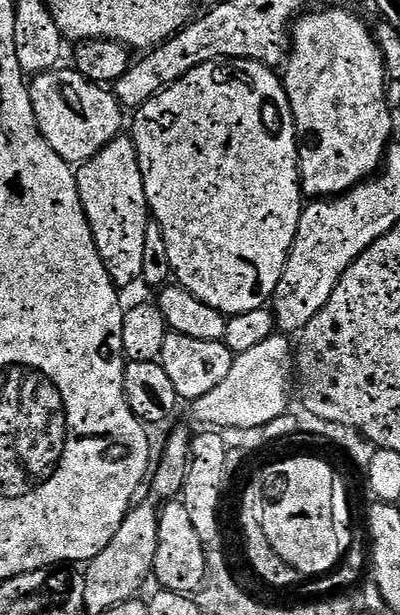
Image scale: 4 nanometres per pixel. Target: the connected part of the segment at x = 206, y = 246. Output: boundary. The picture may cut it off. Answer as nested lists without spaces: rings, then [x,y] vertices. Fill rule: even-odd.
[[[214,59],[205,65],[197,65],[197,69],[189,69],[185,77],[157,93],[157,97],[145,101],[145,105],[134,112],[135,120],[132,123],[130,120],[129,123],[129,135],[133,140],[134,154],[137,156],[137,169],[143,174],[147,205],[154,222],[159,223],[165,233],[165,245],[169,248],[169,265],[178,286],[228,317],[267,307],[272,302],[291,246],[299,232],[299,222],[305,206],[303,184],[299,177],[299,137],[295,133],[293,109],[282,78],[275,74],[272,68],[252,59]]]

